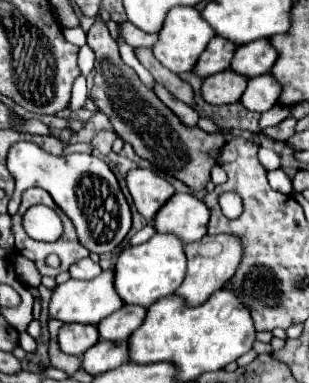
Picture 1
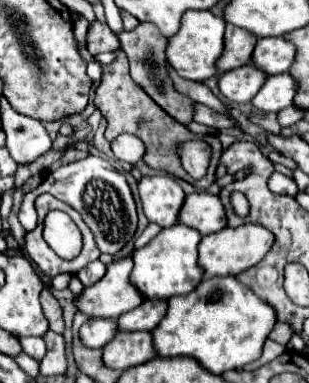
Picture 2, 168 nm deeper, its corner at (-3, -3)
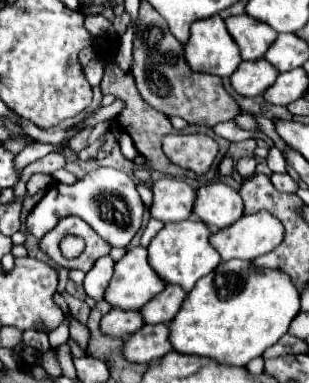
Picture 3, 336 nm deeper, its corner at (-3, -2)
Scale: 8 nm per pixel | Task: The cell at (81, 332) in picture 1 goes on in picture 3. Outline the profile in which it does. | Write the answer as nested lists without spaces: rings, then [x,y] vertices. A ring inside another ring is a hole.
[[[113,308],[111,312],[107,312],[101,322],[101,332],[111,336],[111,338],[129,338],[131,332],[137,332],[143,322],[141,322],[141,314],[135,310],[117,310]]]

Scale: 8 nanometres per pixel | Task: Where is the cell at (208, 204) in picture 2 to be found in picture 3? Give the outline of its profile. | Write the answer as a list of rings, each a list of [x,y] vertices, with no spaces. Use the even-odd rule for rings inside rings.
[[[209,184],[197,190],[193,214],[209,228],[227,228],[243,216],[243,204],[237,190],[227,184]]]

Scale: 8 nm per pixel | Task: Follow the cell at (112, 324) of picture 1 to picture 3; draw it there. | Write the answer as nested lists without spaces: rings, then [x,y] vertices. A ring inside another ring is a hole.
[[[167,286],[161,294],[149,300],[139,312],[145,324],[167,324],[173,320],[177,310],[181,308],[181,300],[185,300],[185,292],[177,286]]]

